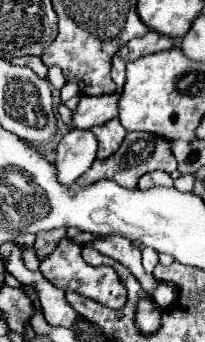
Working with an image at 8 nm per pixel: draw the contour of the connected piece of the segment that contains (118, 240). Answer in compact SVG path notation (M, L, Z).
M96 237L94 241L86 243L94 249L98 249L102 255L108 255L116 261L120 261L122 265L126 265L130 269L130 273L134 277L138 277L140 285L152 295L154 287L156 287L156 277L154 275L148 275L144 269L142 269L142 263L140 263L140 249L132 245L130 239L124 239L124 237Z

